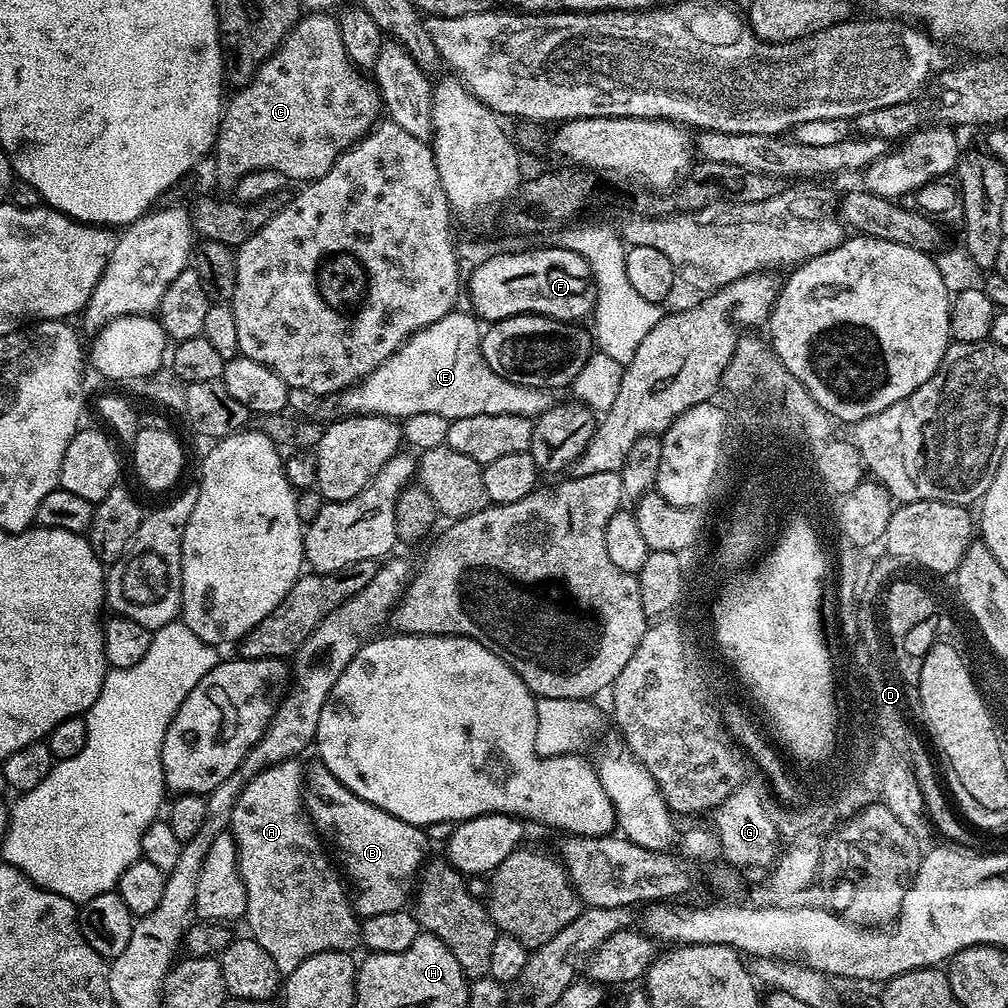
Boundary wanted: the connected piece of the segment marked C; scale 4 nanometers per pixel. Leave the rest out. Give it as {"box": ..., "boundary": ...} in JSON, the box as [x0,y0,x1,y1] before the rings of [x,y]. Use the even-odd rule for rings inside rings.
{"box":[214,12,382,189],"boundary":[[[308,12],[307,14],[301,15],[300,21],[289,30],[286,34],[286,38],[278,45],[273,56],[266,62],[262,62],[262,66],[256,71],[252,81],[244,88],[235,89],[235,91],[227,97],[220,117],[220,129],[216,131],[214,157],[216,156],[217,182],[220,183],[222,187],[231,189],[246,174],[261,172],[262,170],[281,172],[289,181],[300,180],[299,182],[311,182],[322,178],[322,174],[326,174],[326,170],[330,170],[330,166],[334,166],[336,159],[340,157],[346,149],[358,143],[363,136],[367,136],[381,119],[382,101],[380,98],[380,90],[369,77],[367,80],[364,76],[367,75],[365,75],[361,69],[357,68],[346,54],[346,46],[342,46],[340,21],[335,15],[327,12]]]}

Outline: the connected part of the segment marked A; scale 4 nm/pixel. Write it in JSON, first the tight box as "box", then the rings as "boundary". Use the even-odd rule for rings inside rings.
{"box":[230,758,362,978],"boundary":[[[296,758],[283,760],[280,764],[275,764],[259,772],[242,790],[242,794],[232,811],[232,823],[230,825],[230,831],[236,838],[236,847],[240,850],[240,877],[246,886],[246,898],[248,899],[246,921],[248,920],[248,928],[252,931],[249,932],[251,939],[256,940],[258,946],[262,946],[262,950],[266,950],[266,954],[270,954],[270,958],[274,958],[274,966],[278,966],[281,977],[284,978],[288,977],[294,970],[298,970],[298,966],[302,966],[302,962],[306,962],[306,958],[310,958],[314,954],[322,954],[323,952],[346,952],[352,954],[355,953],[355,948],[359,949],[362,944],[360,933],[362,920],[353,907],[350,892],[348,894],[347,890],[344,889],[345,881],[342,879],[341,873],[337,869],[337,873],[332,869],[332,864],[328,861],[327,854],[324,853],[323,846],[325,847],[325,845],[322,843],[321,837],[318,835],[311,819],[305,815],[306,768],[305,765],[300,765],[300,762]]]}

